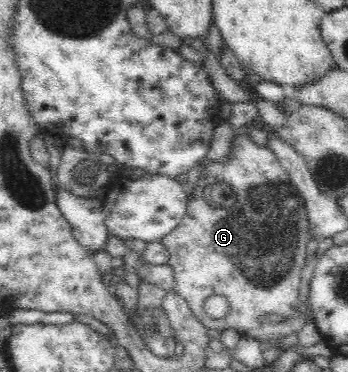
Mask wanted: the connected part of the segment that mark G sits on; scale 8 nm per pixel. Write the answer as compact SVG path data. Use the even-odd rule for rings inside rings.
M237 133L236 140L231 149L232 159L228 162L226 162L225 159L212 162L208 167L201 170L201 174L197 180L197 186L195 187L192 196L190 196L187 201L186 215L168 235L164 236L164 239L161 241L161 243L165 245L166 250L168 250L168 254L170 254L170 261L168 261L167 265L174 270L176 287L174 287L173 291L180 295L180 297L186 299L188 306L190 306L190 310L192 310L192 314L194 314L196 319L207 327L209 332L212 329L222 331L226 328L234 328L240 334L257 339L260 343L283 340L287 344L294 341L298 331L300 331L307 322L307 319L299 313L300 302L298 299L298 292L301 284L300 273L302 272L303 267L306 267L307 244L311 238L305 202L299 194L297 187L292 185L286 170L280 166L278 158L274 156L274 152L272 152L268 146L259 147L250 137ZM210 295L223 295L228 300L230 311L228 311L228 313L221 319L211 319L203 309L205 301ZM271 314L278 315L284 321L269 323L269 321L267 321L267 316Z

